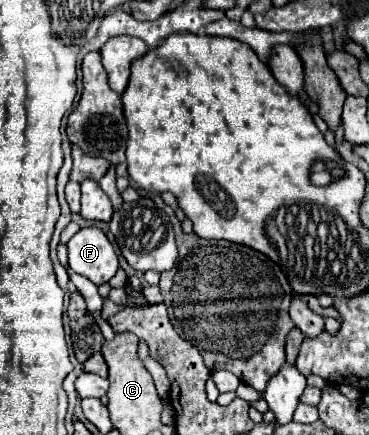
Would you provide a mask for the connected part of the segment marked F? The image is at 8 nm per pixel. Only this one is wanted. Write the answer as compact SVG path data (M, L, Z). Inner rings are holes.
M97 226L81 228L69 242L67 242L67 254L69 254L69 268L97 286L103 282L109 282L117 268L117 254Z

